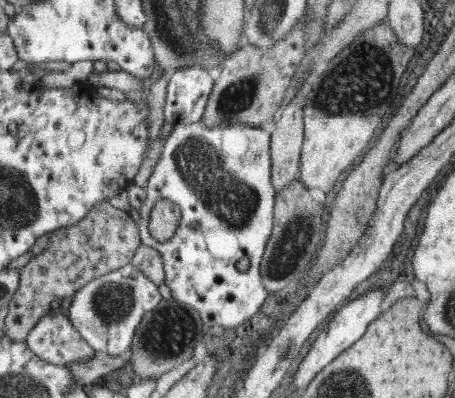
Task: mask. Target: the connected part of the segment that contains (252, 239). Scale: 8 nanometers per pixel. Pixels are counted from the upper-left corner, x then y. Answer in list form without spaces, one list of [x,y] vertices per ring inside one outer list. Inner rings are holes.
[[[203,121],[177,123],[148,178],[147,201],[138,210],[142,242],[163,254],[165,284],[173,298],[198,310],[208,328],[221,326],[223,329],[237,329],[237,326],[253,318],[269,298],[270,292],[261,274],[261,261],[273,234],[278,195],[273,186],[271,144],[272,133],[247,123],[221,123],[215,127],[209,127]],[[159,198],[179,206],[182,215],[173,236],[162,243],[157,242],[149,232],[151,210]]]

